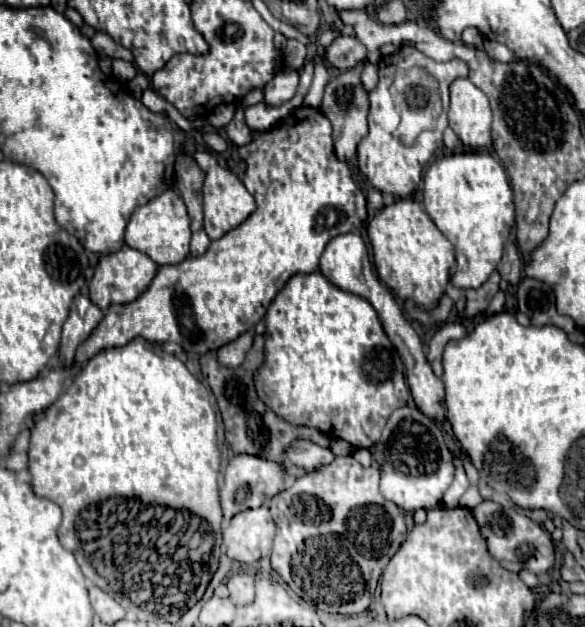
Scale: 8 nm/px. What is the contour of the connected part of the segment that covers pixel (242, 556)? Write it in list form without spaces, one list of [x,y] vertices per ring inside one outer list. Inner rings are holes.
[[[266,507],[236,513],[224,529],[228,557],[238,563],[254,563],[272,551],[276,523]]]

